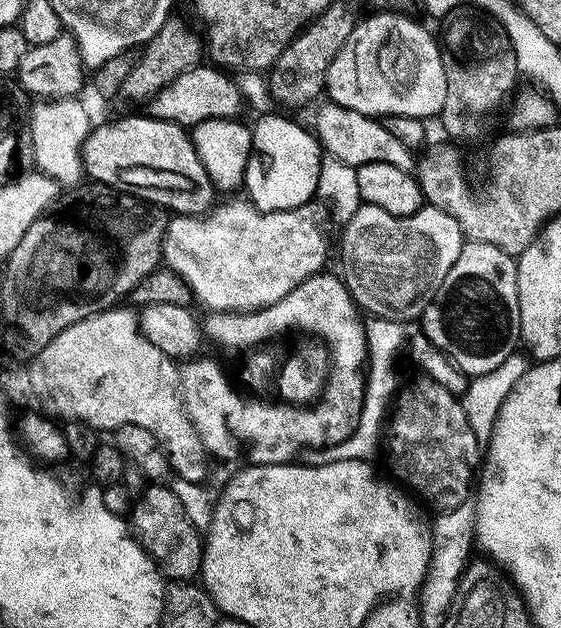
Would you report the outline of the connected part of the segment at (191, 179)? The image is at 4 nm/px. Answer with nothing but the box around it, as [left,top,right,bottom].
[83,114,219,216]

